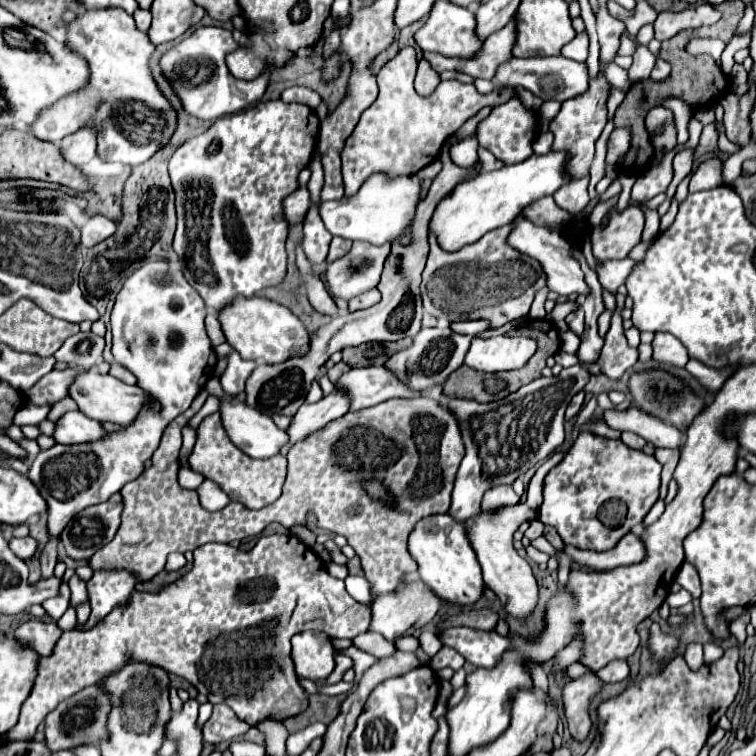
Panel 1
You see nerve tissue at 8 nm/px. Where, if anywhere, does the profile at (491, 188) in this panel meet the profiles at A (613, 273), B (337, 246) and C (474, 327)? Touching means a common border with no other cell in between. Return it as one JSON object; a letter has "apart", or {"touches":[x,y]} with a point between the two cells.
{"A":"apart","B":"apart","C":"apart"}

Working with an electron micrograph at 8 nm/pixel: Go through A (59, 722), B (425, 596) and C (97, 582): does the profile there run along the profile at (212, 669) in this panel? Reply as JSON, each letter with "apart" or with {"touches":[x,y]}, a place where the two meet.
{"A":{"touches":[67,698]},"B":{"touches":[371,617]},"C":{"touches":[106,615]}}

